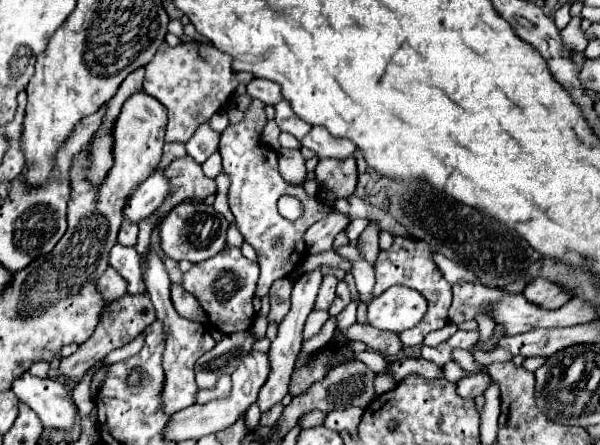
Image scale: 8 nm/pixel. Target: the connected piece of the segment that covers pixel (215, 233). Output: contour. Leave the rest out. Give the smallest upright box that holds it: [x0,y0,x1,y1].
[157,201,229,263]

